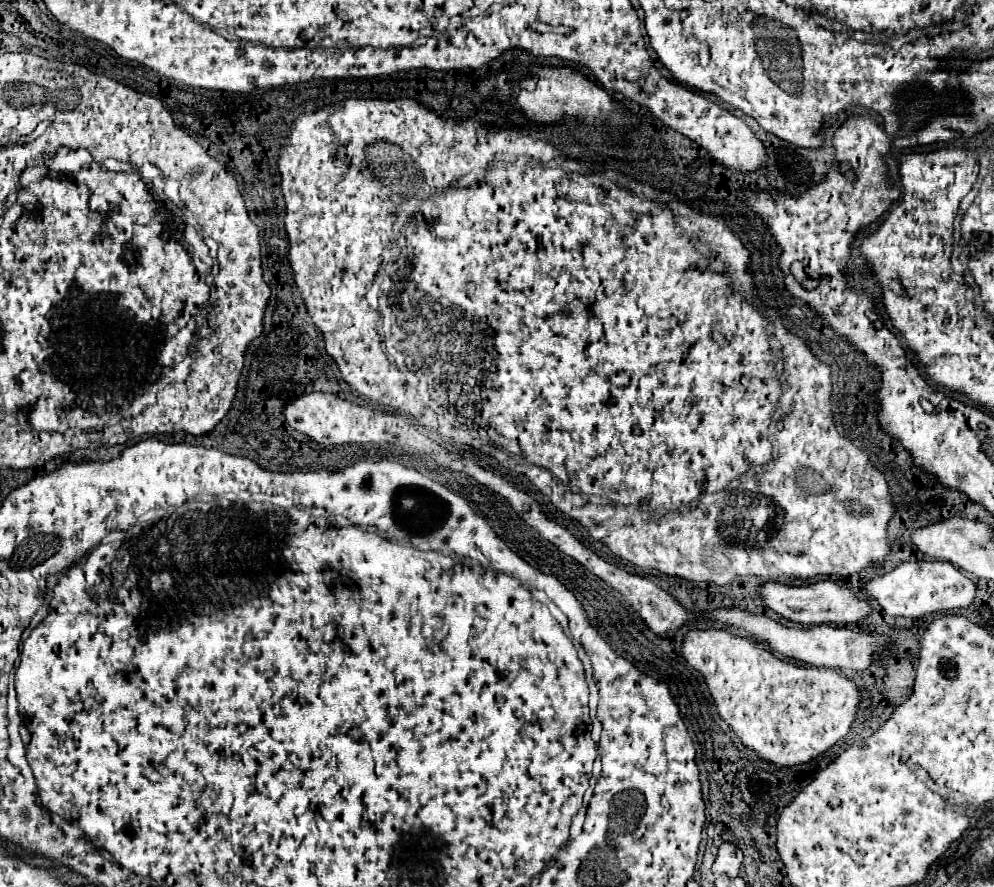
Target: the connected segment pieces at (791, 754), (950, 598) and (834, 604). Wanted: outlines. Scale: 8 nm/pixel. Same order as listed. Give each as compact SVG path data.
M716 628L690 630L682 646L682 656L692 668L696 668L706 678L706 684L716 700L718 714L740 736L742 744L754 750L758 758L770 760L778 766L804 764L810 758L816 758L818 754L826 752L848 732L856 716L856 706L860 702L860 696L852 680L840 676L834 670L804 668L804 666L798 668L782 658L776 658L766 648L756 646L750 638L742 638L732 632Z
M934 560L934 562L902 562L894 570L874 576L864 584L864 592L868 598L876 600L880 608L888 616L906 616L906 618L920 618L924 614L936 614L944 610L966 608L974 600L976 584L966 578L960 570L956 570L950 562Z
M822 580L816 584L808 584L808 586L786 586L786 584L778 584L778 582L764 582L758 592L762 596L764 606L768 606L770 610L782 614L784 618L788 618L796 624L804 624L804 626L860 622L870 612L870 604L866 598L854 594L852 590L848 590L846 586L840 586L834 580Z

